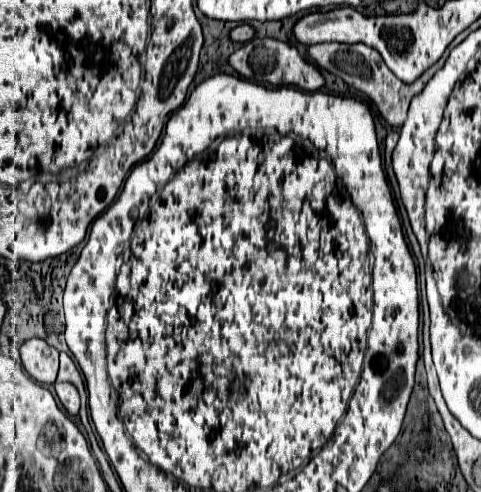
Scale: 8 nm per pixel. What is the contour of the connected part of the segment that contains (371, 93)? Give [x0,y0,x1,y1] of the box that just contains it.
[308,42,438,128]

